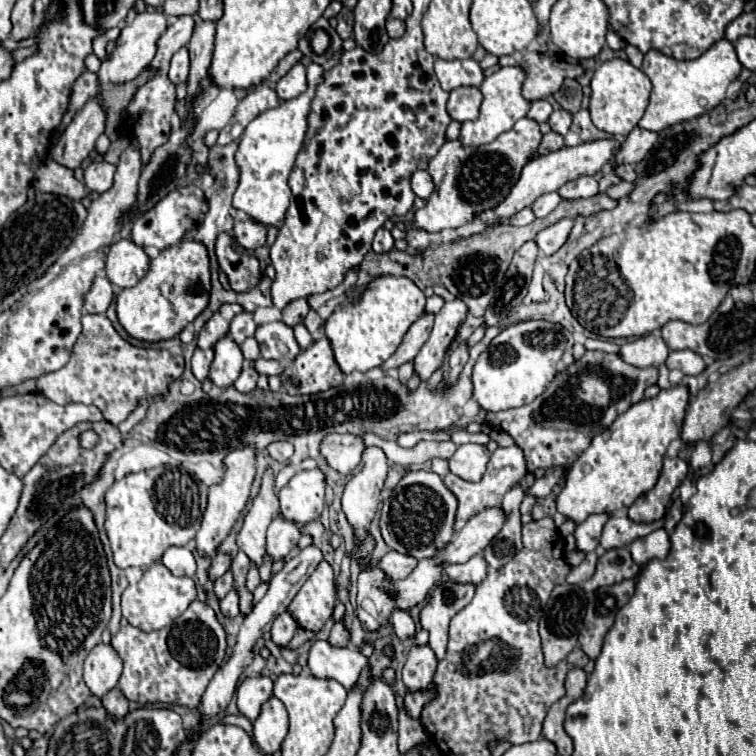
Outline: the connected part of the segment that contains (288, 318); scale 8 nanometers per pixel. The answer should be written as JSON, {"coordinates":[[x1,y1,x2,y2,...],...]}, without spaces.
{"coordinates":[[298,298,298,300,292,300,284,310,282,310,282,322,286,322,288,326,296,326,304,320,304,316,308,314,310,306,306,302,306,298]]}

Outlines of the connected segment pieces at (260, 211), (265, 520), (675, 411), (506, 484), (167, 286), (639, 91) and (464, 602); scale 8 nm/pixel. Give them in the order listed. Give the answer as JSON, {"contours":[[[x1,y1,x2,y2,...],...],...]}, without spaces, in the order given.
{"contours":[[[310,64,306,70,308,70,308,90,298,98,282,102,278,108,266,110,258,118,254,118,248,124,234,156,240,170,240,178,232,198,232,206,244,212,250,220,264,224,266,228,272,228,272,226,280,228,284,224,284,216,290,206,288,176,292,172,294,158,298,156,298,150,302,148,302,142,304,142,306,114,310,112,314,90,318,82,322,82,322,72,324,72,322,66]],[[268,466,262,474,262,484,258,494,252,500,250,510,246,512,242,520,242,528,236,534,236,544,246,556,260,564,262,556,266,554,266,528,268,524,280,514,280,504,278,496,274,490,274,472]],[[678,384,660,390,658,396,644,398,630,406,630,410,620,414,610,428,594,436,592,444,582,452,566,476,566,484,558,496,558,512,580,524,590,514,612,514,628,508,638,496,652,490,662,470,666,448,672,440,680,438,688,400,688,386]],[[510,446,510,448,498,448,492,456,490,456,490,462,488,462,488,468,482,476,480,482,466,482,462,478,458,478,456,474,448,474,444,478,446,486,456,494,458,498,458,512,456,512,456,532,462,530,462,526,472,518,476,516,478,512,486,510,486,508,500,508,502,504,502,496,522,480,522,476,526,474,526,460,524,460,524,454,518,446]],[[180,240,178,244,162,250,160,256,150,262,148,274,134,288,126,288,120,292,118,320,126,328,126,332,138,340,146,340,146,342,168,340,178,336,186,324,194,322,194,318,208,306,208,300,210,300,210,260,206,246,194,240]],[[612,58,604,62,592,76,592,96,590,96,590,116,598,130,604,130,614,136,626,136,630,134,640,118,644,116,648,108,650,98,650,78,640,70,634,68,628,60]],[[442,580,434,588,430,602,422,608,420,624,424,630,430,632,430,646,436,652,438,660,442,660,446,654,450,620,470,604,472,596,474,596,474,586]]]}

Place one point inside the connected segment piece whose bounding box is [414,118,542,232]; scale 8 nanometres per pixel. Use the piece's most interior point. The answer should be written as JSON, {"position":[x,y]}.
{"position":[468,180]}

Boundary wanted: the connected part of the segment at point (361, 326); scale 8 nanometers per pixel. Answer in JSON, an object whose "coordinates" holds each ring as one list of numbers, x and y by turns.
{"coordinates":[[378,276,366,286,354,286,326,322,326,336,344,374,368,372,384,364,400,346,404,334,424,314,426,296,406,276]]}

